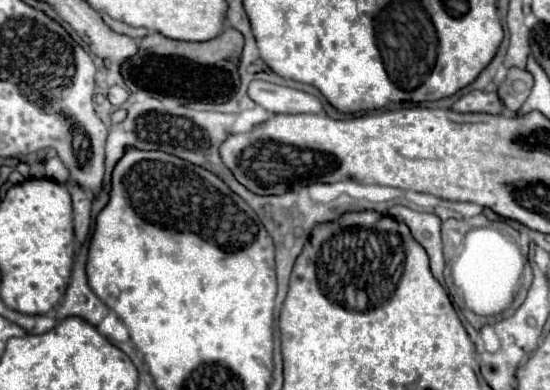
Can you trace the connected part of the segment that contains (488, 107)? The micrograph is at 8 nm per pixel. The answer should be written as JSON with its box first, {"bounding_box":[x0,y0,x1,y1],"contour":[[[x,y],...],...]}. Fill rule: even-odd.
{"bounding_box":[453,91,505,113],"contour":[[[471,91],[453,105],[453,111],[459,113],[503,113],[503,109],[505,105],[501,105],[501,97],[485,91]]]}

